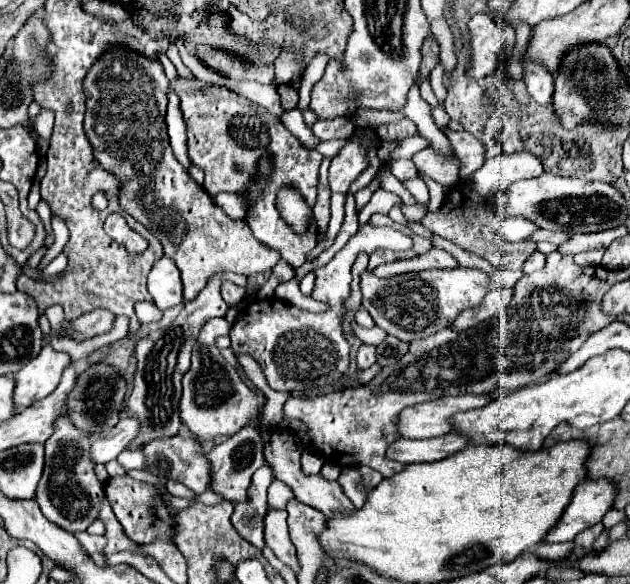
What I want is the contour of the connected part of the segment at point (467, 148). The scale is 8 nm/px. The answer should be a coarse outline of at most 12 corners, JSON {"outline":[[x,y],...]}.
{"outline":[[446,130],[460,176],[470,176],[484,162],[484,144],[470,132]]}

